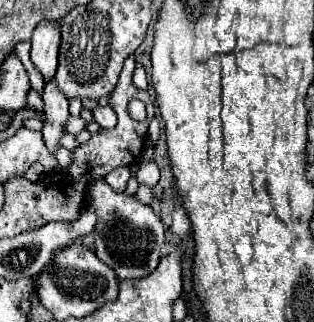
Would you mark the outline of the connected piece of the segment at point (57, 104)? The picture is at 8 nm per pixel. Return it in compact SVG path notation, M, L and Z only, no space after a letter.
M44 80L44 92L42 92L42 100L44 100L44 112L46 112L46 124L42 128L44 134L44 142L48 146L48 150L54 150L58 146L60 134L64 132L64 122L70 116L68 114L68 100L66 98L58 98L62 96L62 92L56 86L56 80Z

